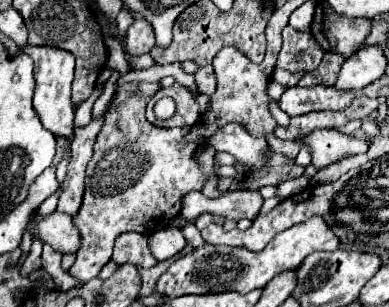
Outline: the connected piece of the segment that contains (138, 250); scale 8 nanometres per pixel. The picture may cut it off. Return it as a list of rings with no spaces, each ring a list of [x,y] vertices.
[[[134,231],[122,233],[116,239],[112,261],[118,263],[118,265],[132,263],[140,269],[150,269],[158,263],[148,249],[148,237],[144,233],[134,233]]]

